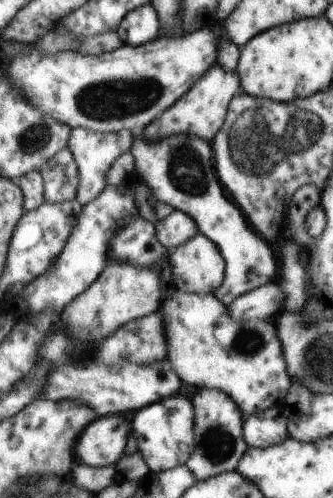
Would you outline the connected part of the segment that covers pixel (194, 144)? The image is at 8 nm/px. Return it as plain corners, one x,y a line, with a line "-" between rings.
136,130
129,151
134,156
137,175
150,186
156,200
188,214
196,222
198,232
219,247
226,262
225,280
213,296
227,308
237,297
266,285
275,280
275,276
278,278
279,260
273,246
259,236
246,215
225,192
216,175
210,144
188,134
148,143
141,130

